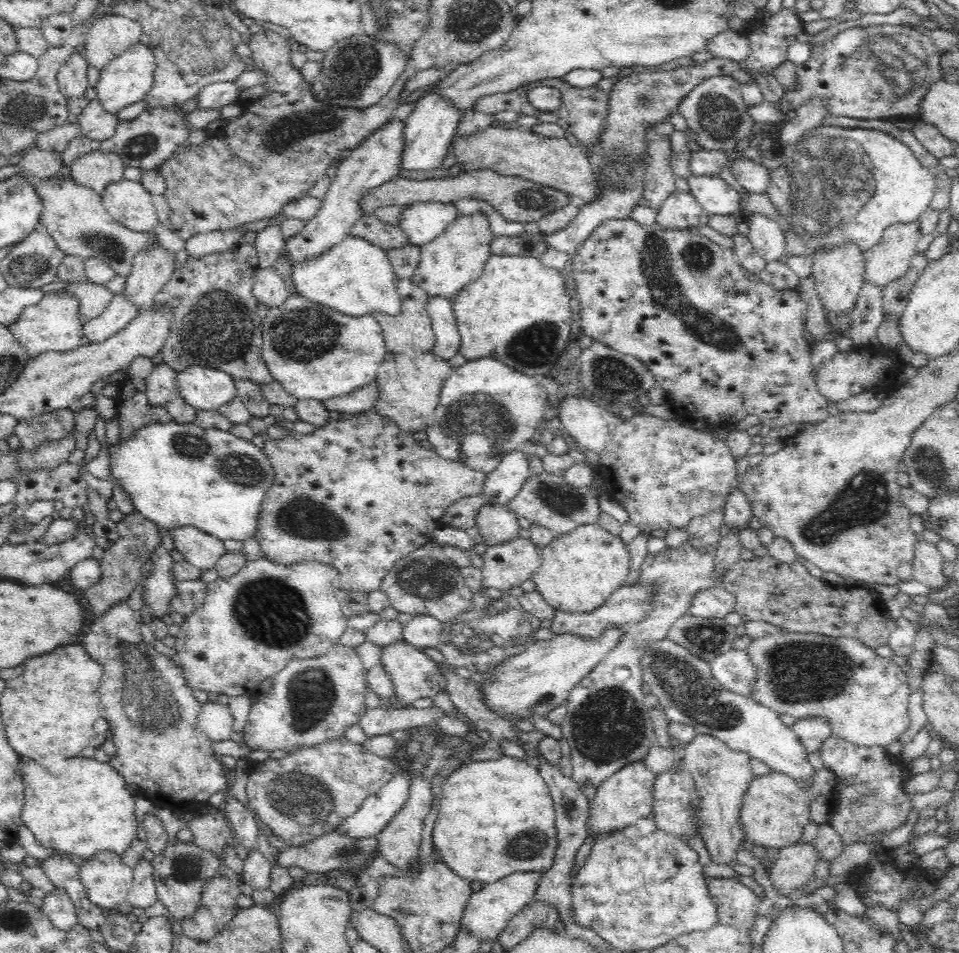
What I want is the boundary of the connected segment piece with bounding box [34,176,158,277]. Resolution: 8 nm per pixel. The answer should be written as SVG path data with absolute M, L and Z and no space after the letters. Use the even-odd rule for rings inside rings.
M54 176L34 188L42 202L40 222L66 255L102 259L116 275L126 277L131 271L134 256L158 242L155 231L136 232L114 220L102 205L100 195L92 188L76 184L71 178L60 180Z

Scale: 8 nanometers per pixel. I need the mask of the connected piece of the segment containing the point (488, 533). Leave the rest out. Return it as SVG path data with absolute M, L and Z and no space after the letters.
M486 504L476 516L474 534L487 546L504 544L519 537L518 516L508 506Z

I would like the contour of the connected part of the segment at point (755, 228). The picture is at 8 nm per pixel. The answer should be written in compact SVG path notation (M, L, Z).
M753 213L749 219L748 238L754 250L766 262L778 262L786 256L785 233L768 215Z

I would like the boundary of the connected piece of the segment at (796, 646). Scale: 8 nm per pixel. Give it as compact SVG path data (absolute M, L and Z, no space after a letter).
M785 631L752 639L746 651L757 669L752 698L778 714L790 714L797 719L822 717L830 723L832 735L858 746L888 746L899 740L910 726L908 696L911 692L907 674L891 659L878 655L874 647L852 637Z

